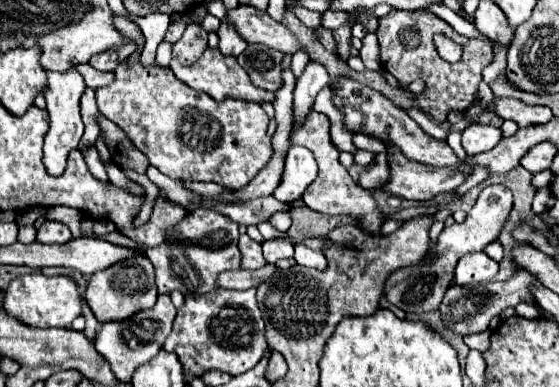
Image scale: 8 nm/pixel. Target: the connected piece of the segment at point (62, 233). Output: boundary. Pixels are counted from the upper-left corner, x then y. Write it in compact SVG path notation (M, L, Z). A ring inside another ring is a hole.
M45 220L41 228L37 230L37 242L43 244L63 244L71 240L71 232L63 222L57 220Z

